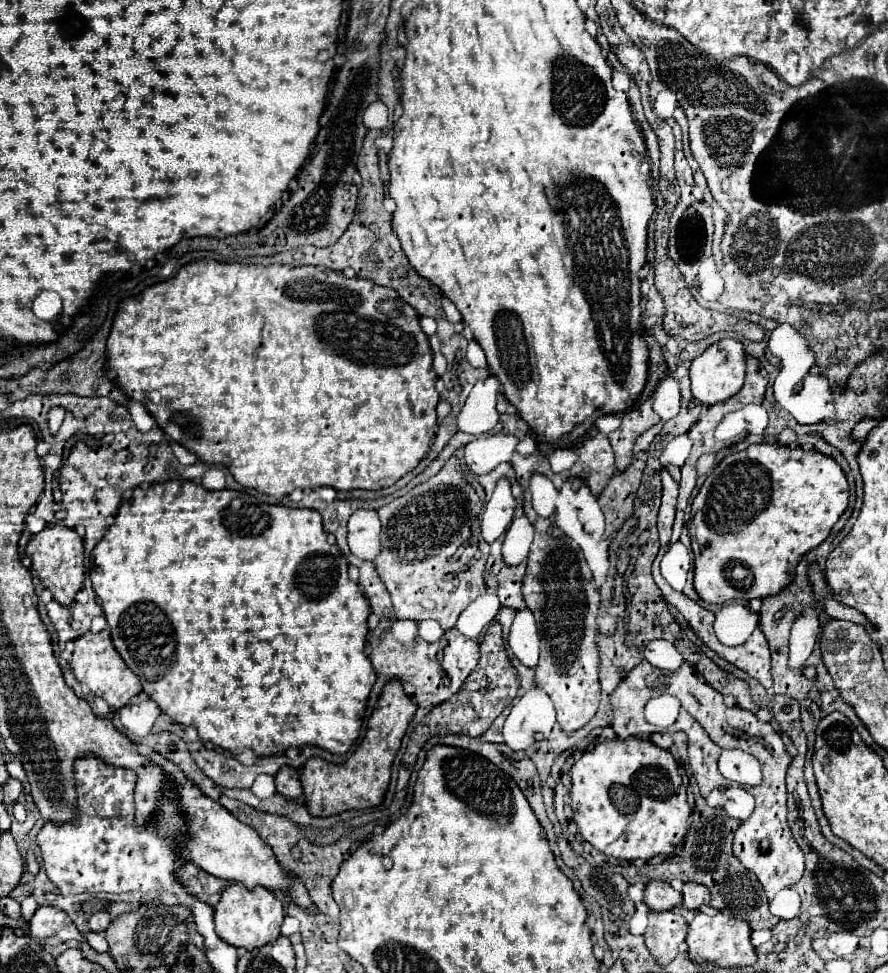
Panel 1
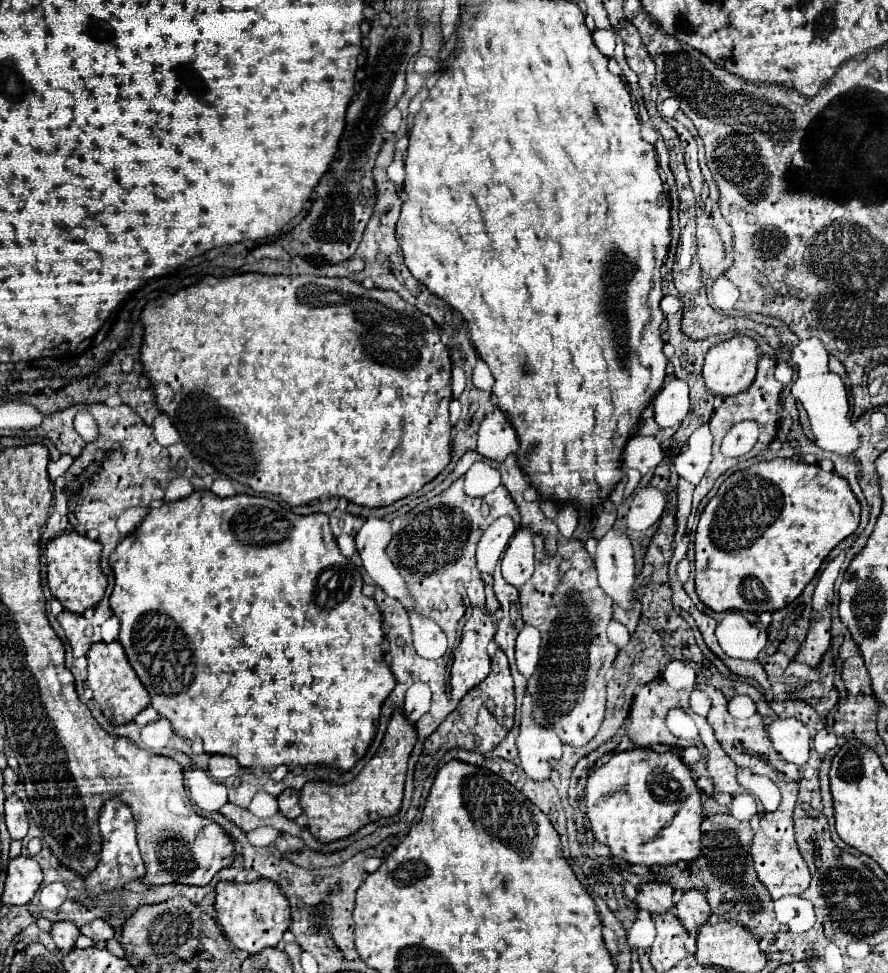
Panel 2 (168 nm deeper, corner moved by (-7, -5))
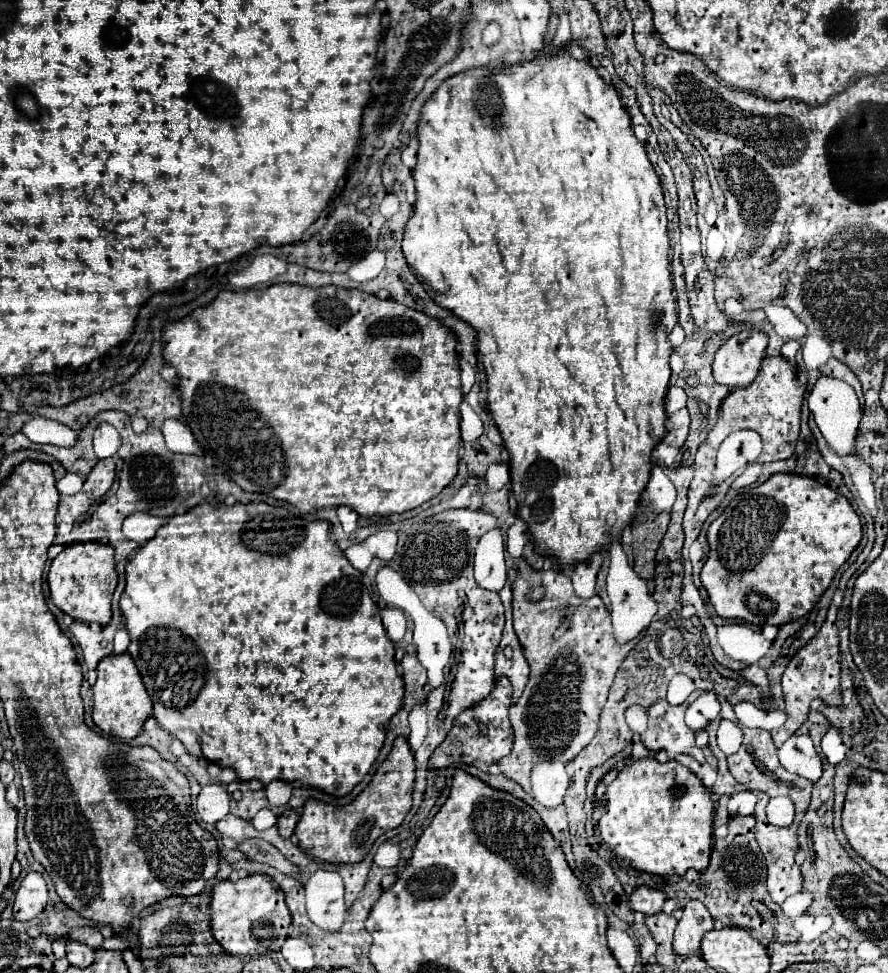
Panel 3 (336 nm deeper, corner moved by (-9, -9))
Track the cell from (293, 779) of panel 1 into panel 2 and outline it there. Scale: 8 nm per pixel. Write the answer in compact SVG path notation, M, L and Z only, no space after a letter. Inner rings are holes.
M293 789L283 791L277 797L277 801L279 801L279 813L283 813L287 819L297 819L303 813L303 809L299 805L299 793Z

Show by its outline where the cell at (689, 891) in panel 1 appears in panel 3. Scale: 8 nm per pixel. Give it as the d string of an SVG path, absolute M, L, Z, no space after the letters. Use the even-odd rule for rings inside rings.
M689 901L683 907L683 917L675 929L675 953L689 955L691 951L699 949L703 933L713 929L713 917L709 915L707 907L701 901Z

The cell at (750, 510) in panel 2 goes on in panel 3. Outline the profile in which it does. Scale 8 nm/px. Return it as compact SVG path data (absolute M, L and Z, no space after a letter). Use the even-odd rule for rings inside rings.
M775 473L765 483L757 485L757 487L749 487L743 493L737 493L729 501L729 505L719 513L719 517L709 525L707 541L709 541L709 555L707 555L707 561L701 569L701 585L705 587L705 591L709 595L709 603L715 607L715 613L723 619L743 619L743 621L749 621L749 623L755 623L755 625L763 625L763 623L785 625L787 621L799 619L813 609L815 599L819 599L821 593L829 587L835 571L849 559L853 549L859 545L859 541L861 541L861 521L859 521L859 515L855 513L855 509L851 507L849 499L843 497L837 489L829 487L827 483L819 483L813 477L795 475L795 473Z

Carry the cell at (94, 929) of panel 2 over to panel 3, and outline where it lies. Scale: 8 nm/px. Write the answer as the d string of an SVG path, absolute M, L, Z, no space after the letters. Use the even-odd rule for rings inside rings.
M77 927L77 929L71 929L67 933L67 937L75 939L75 941L81 941L93 949L99 949L101 943L103 943L103 935L101 935L101 929L99 927Z

